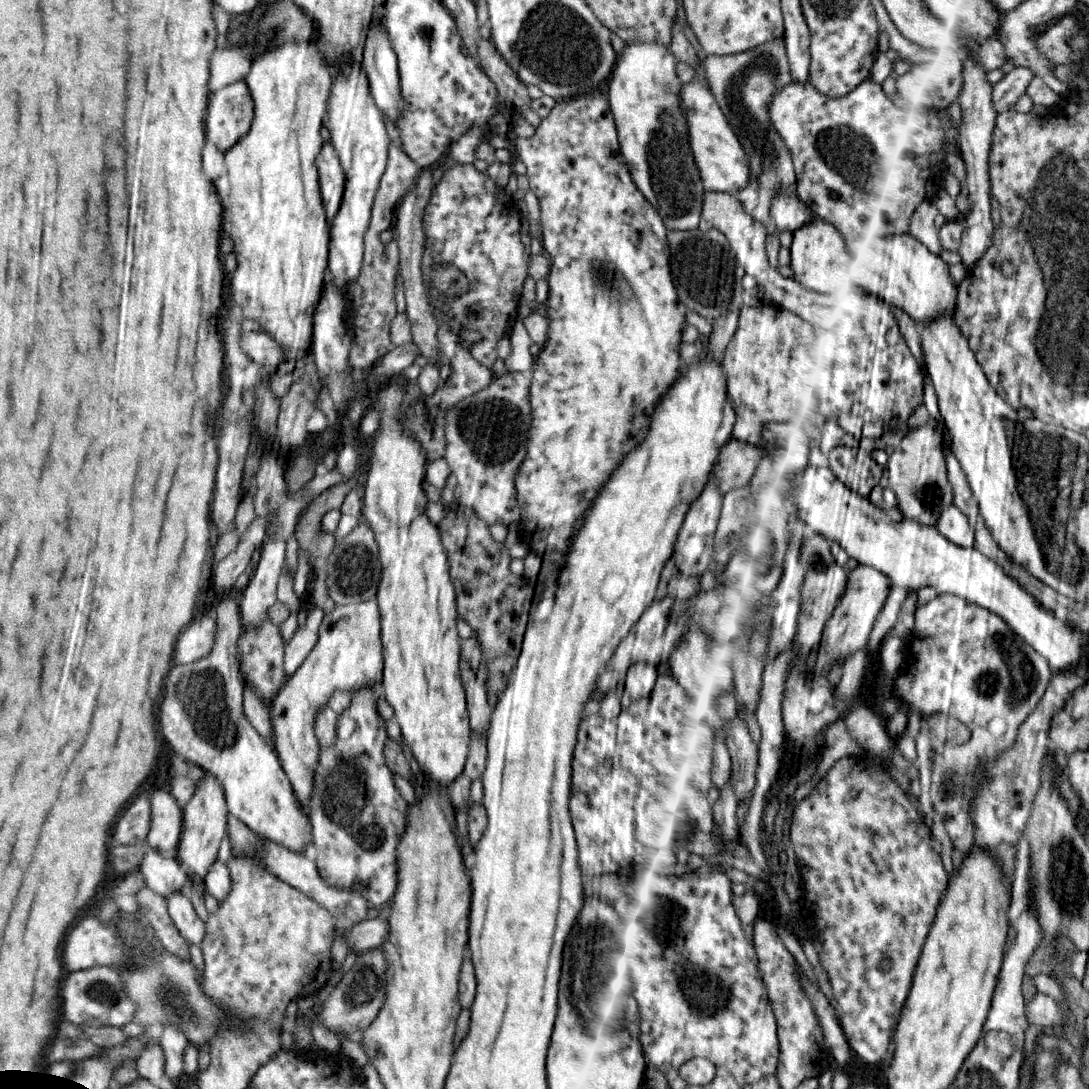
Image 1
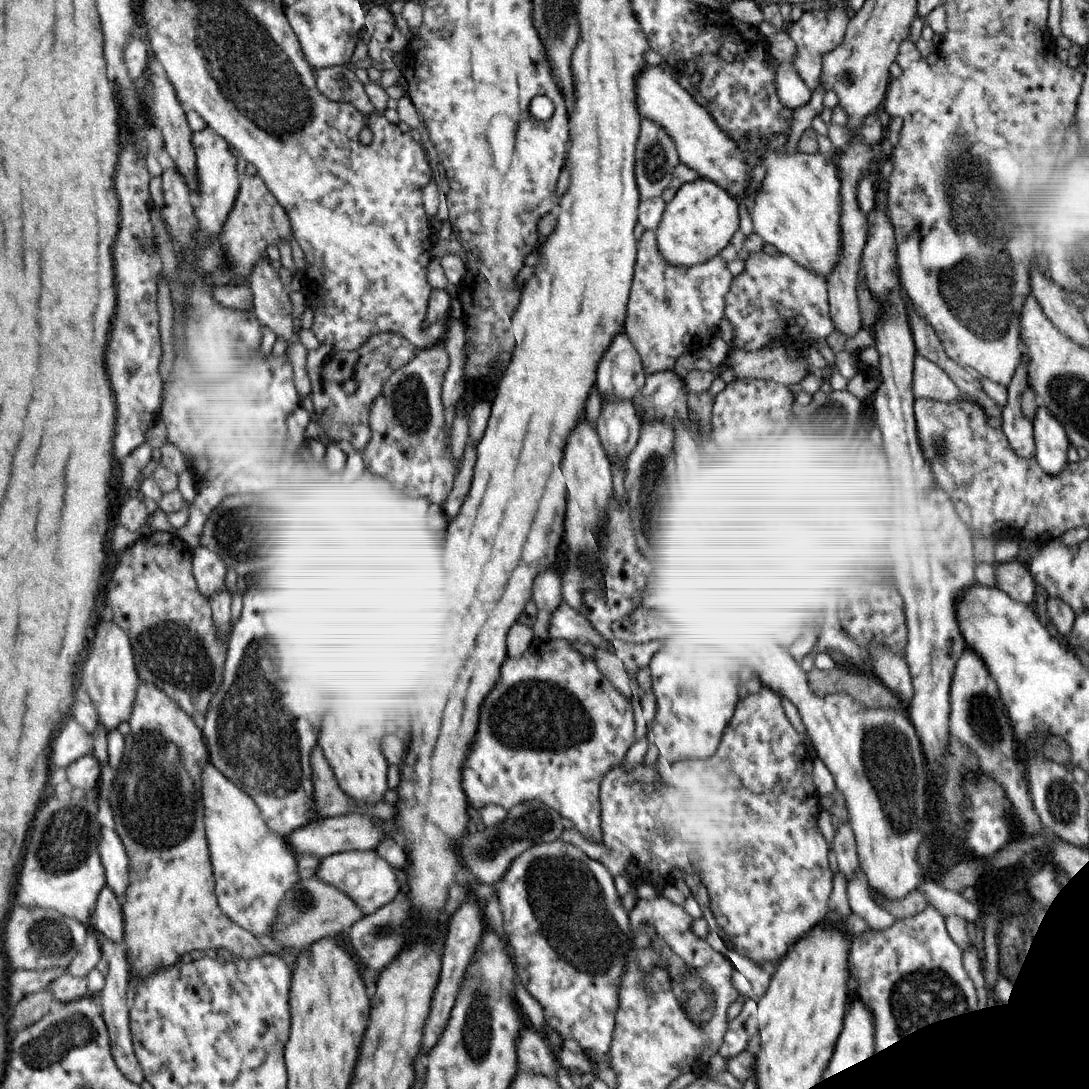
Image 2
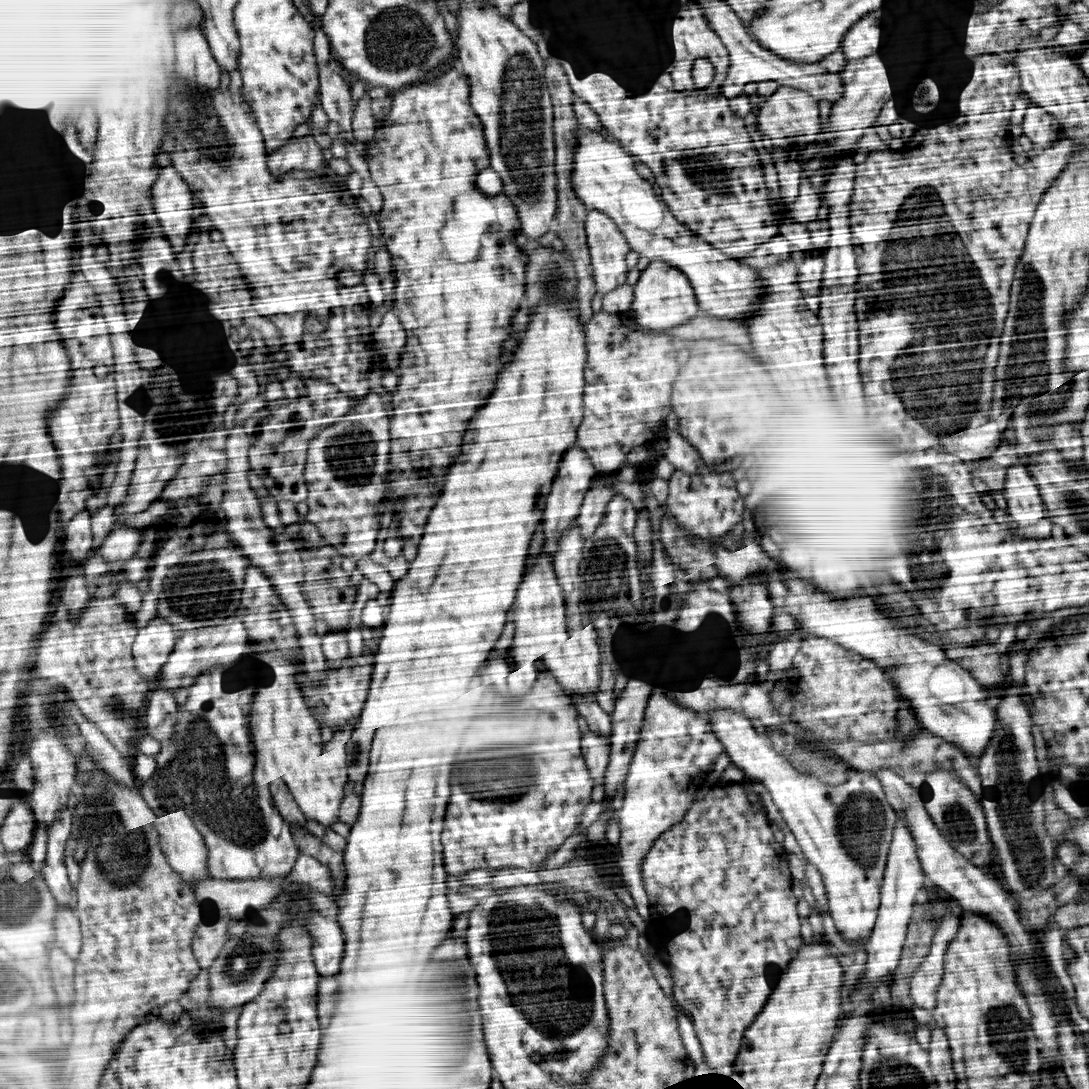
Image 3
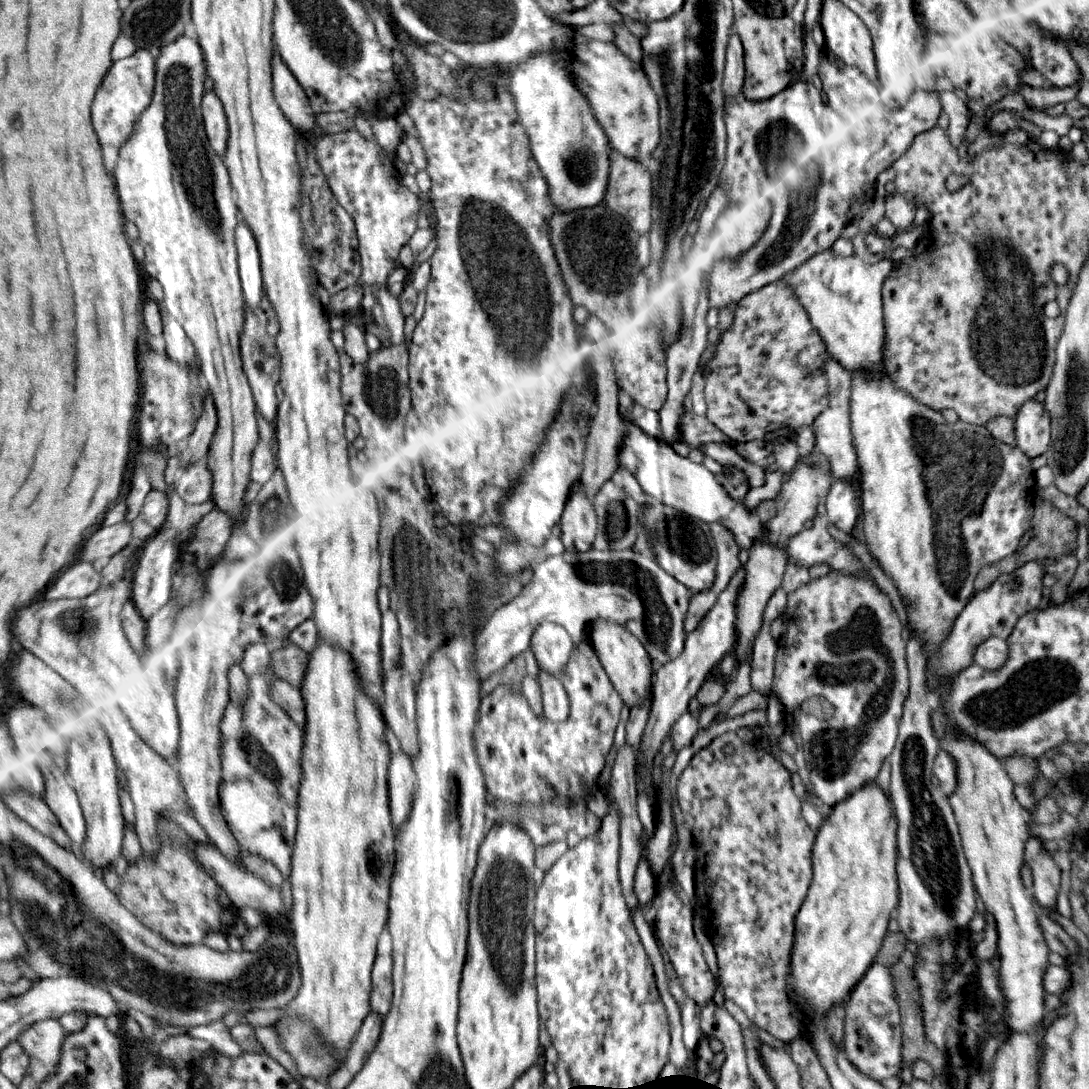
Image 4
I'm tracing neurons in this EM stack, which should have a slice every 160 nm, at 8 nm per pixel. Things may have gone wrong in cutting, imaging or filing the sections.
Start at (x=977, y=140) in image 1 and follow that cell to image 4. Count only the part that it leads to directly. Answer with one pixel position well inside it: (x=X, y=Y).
(x=889, y=12)

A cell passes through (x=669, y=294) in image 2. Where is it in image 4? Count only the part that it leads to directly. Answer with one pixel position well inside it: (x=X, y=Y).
(x=638, y=361)

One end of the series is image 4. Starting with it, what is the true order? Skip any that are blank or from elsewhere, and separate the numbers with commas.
4, 1, 3, 2

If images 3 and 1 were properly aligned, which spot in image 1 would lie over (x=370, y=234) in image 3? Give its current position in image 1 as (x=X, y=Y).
(x=522, y=224)

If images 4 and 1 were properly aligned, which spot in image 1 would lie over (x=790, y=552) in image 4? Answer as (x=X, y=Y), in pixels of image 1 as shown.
(x=909, y=560)

